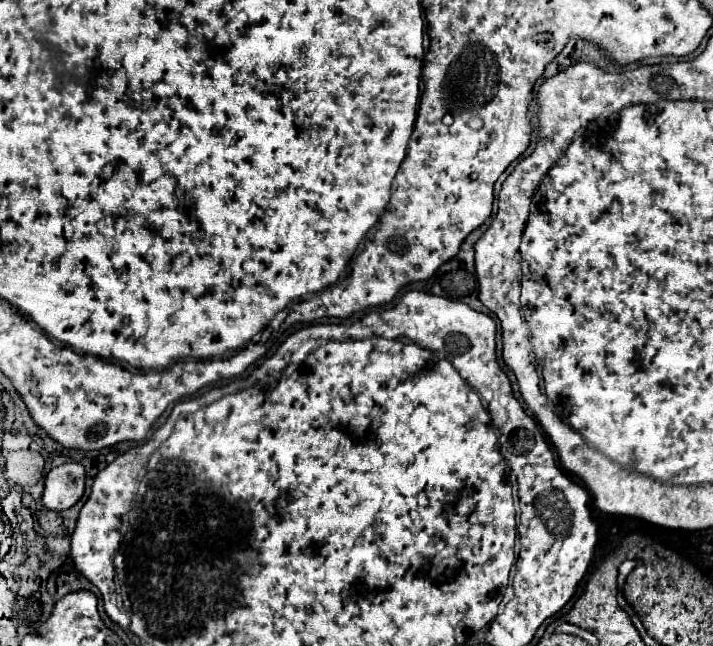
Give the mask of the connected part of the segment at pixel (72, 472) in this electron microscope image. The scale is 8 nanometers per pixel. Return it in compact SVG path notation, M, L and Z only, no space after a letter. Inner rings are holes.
M69 462L53 468L45 476L43 504L49 510L67 510L71 508L85 490L85 468L83 464Z

